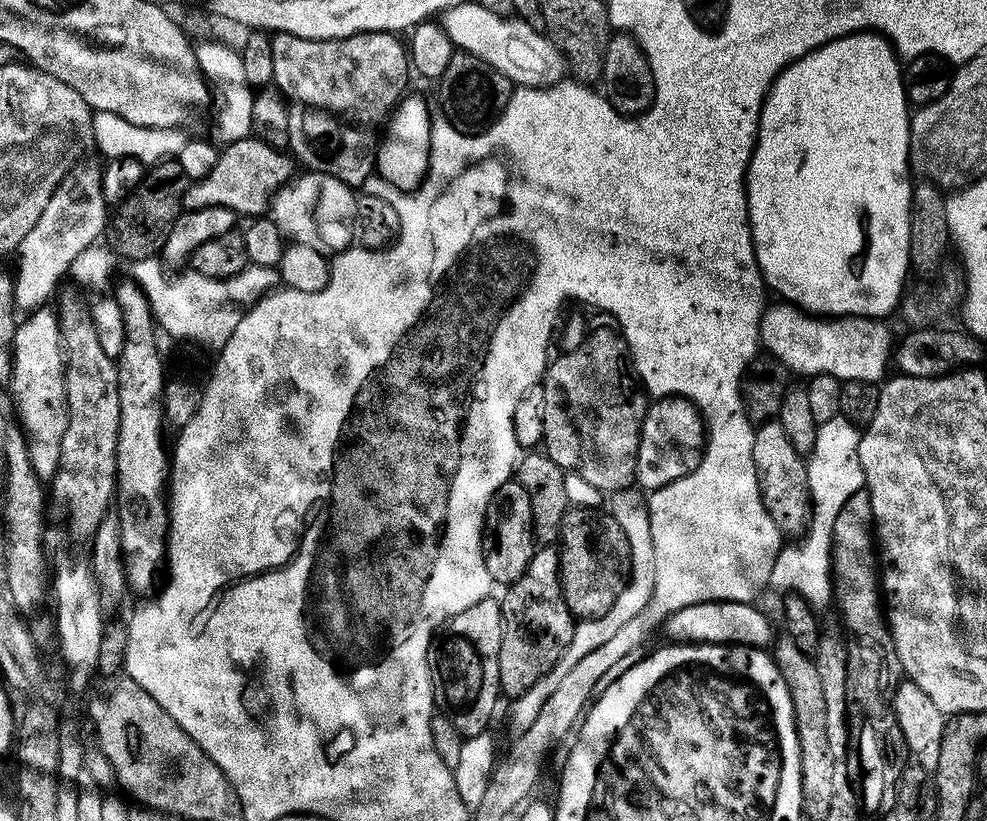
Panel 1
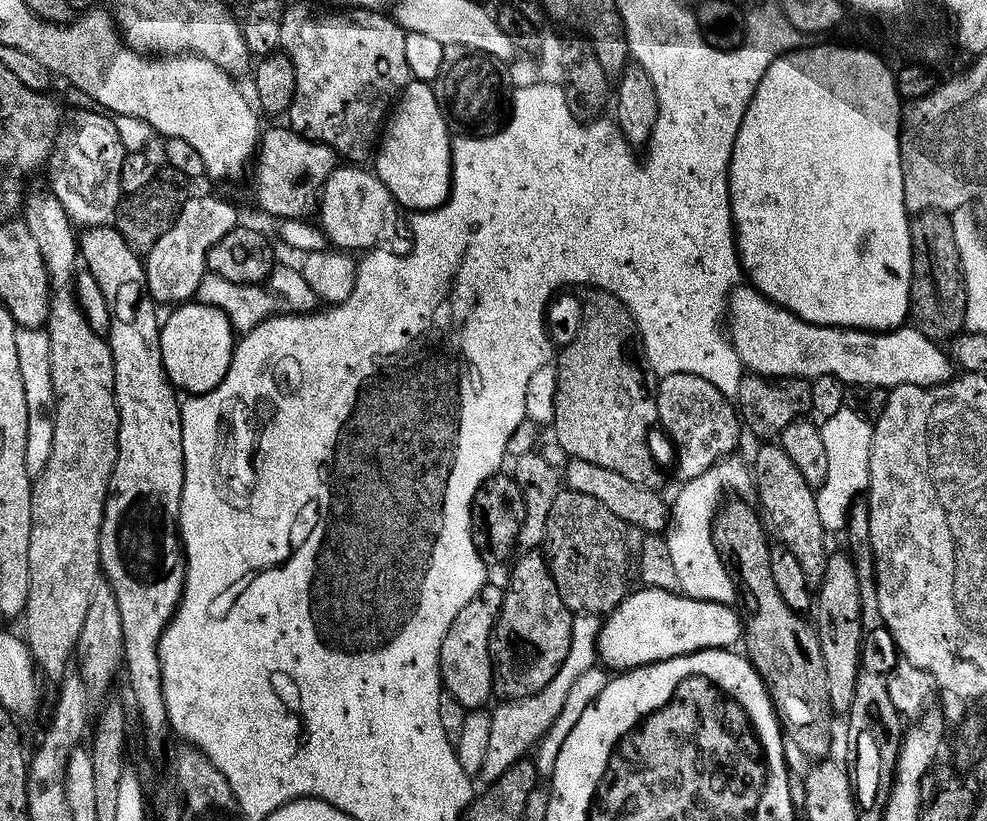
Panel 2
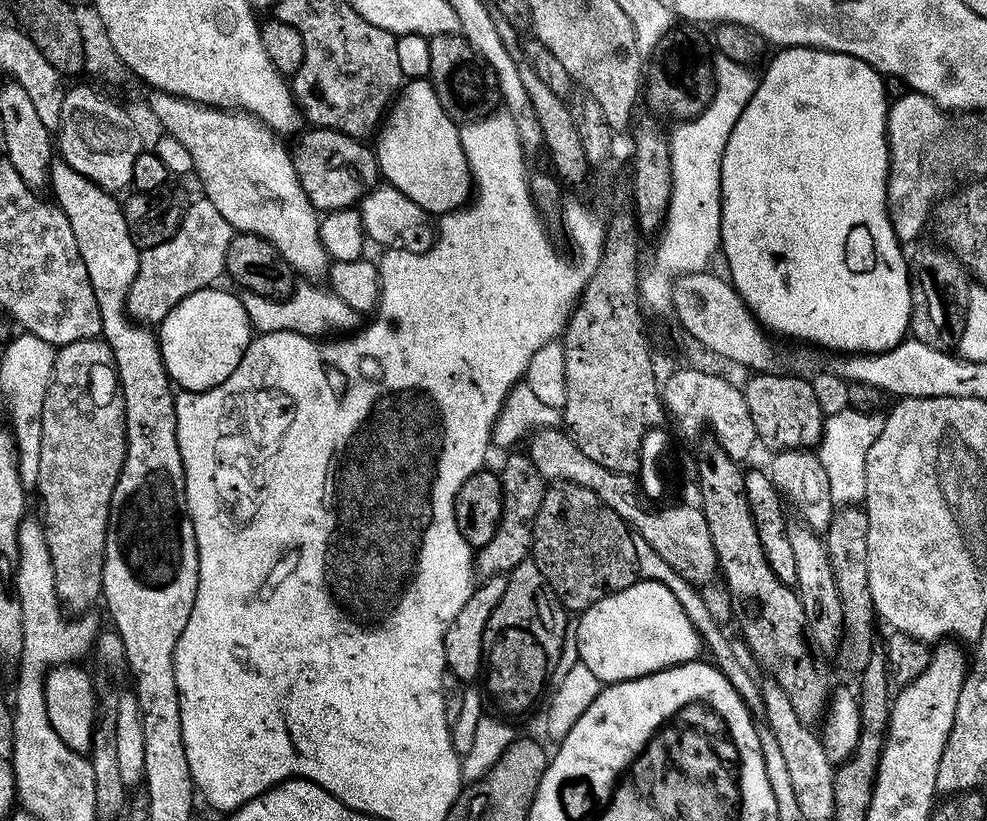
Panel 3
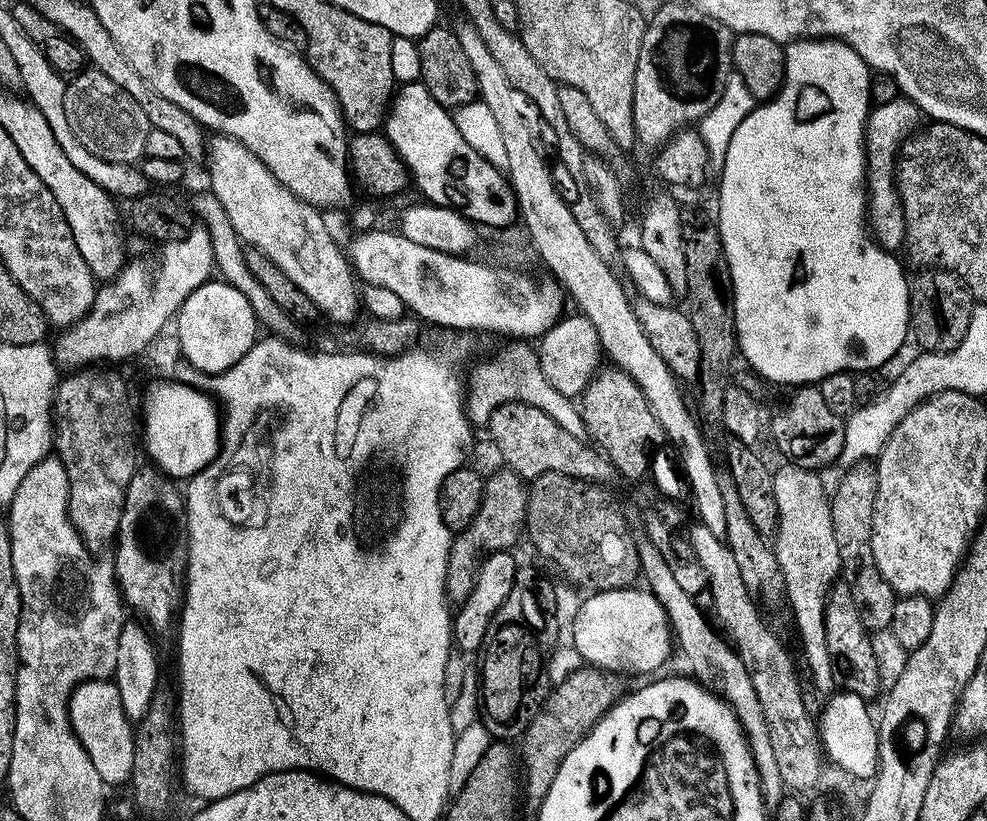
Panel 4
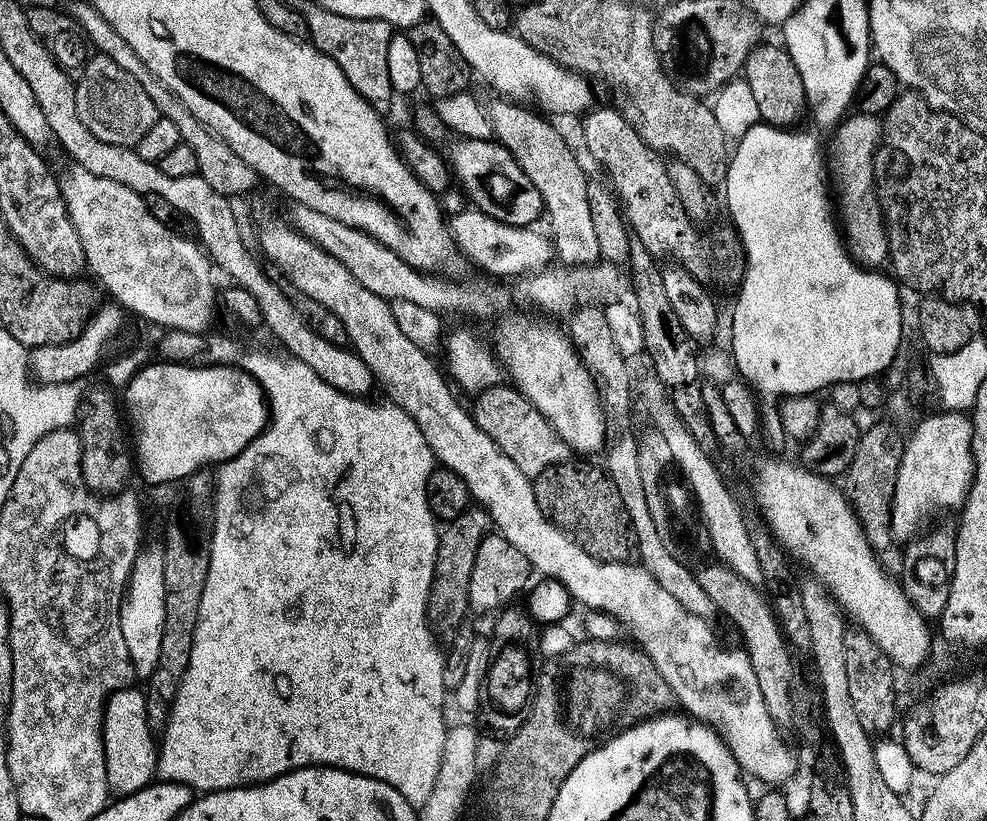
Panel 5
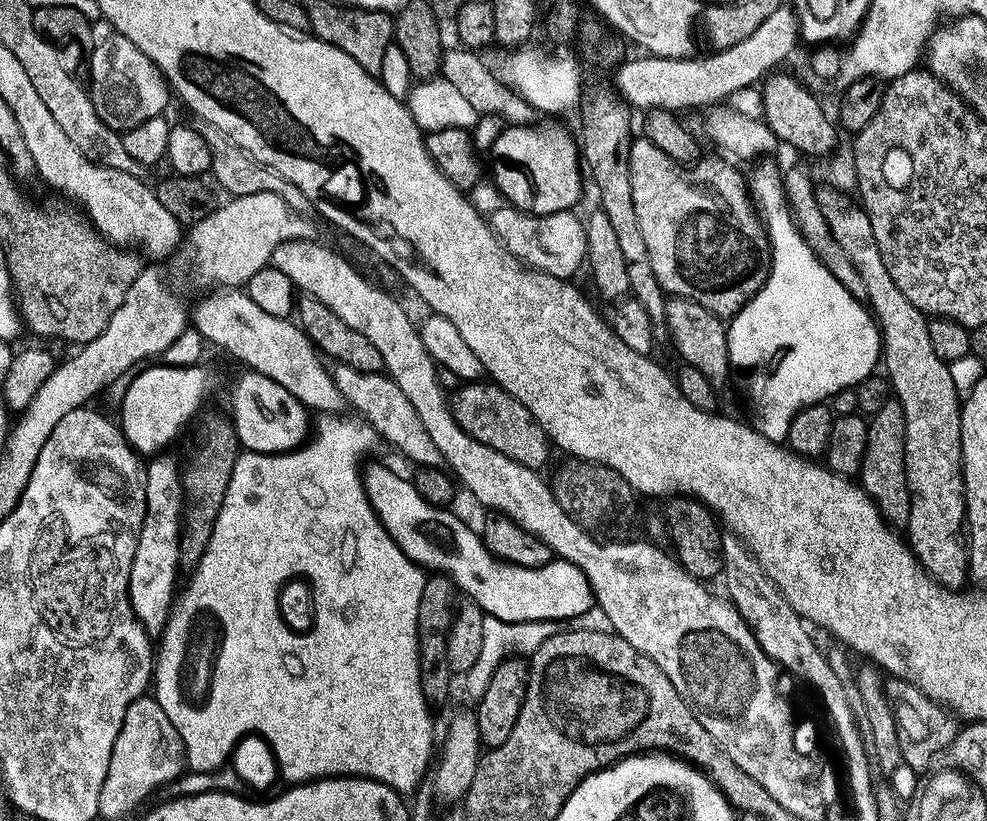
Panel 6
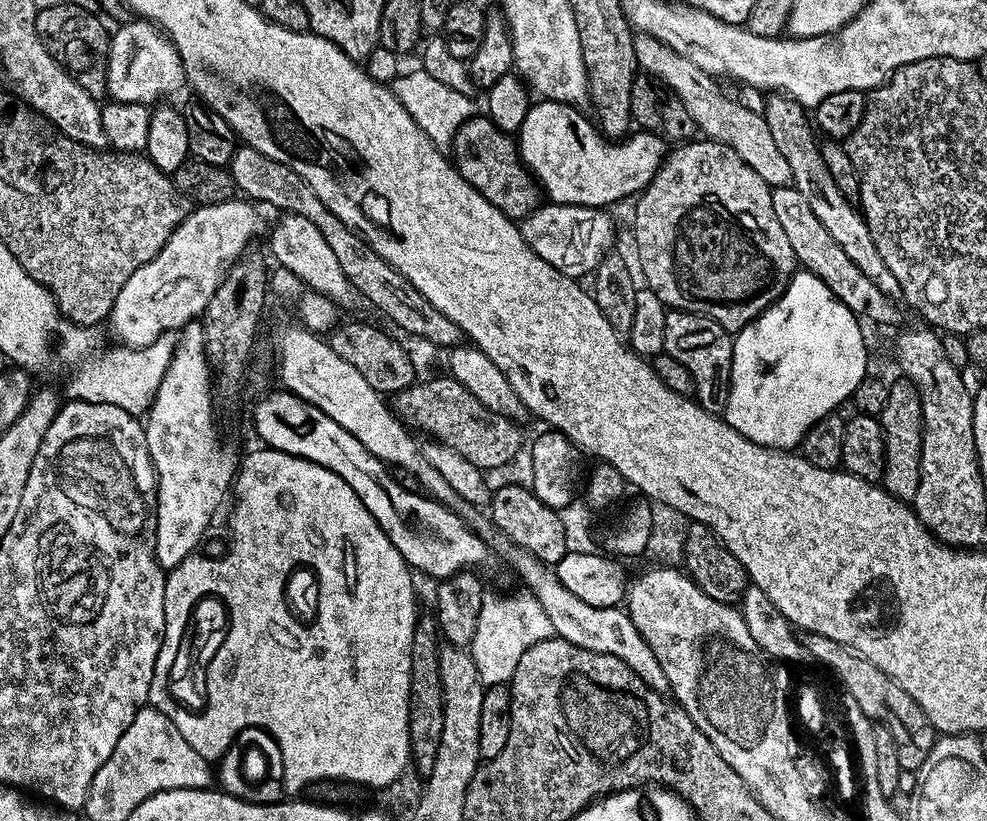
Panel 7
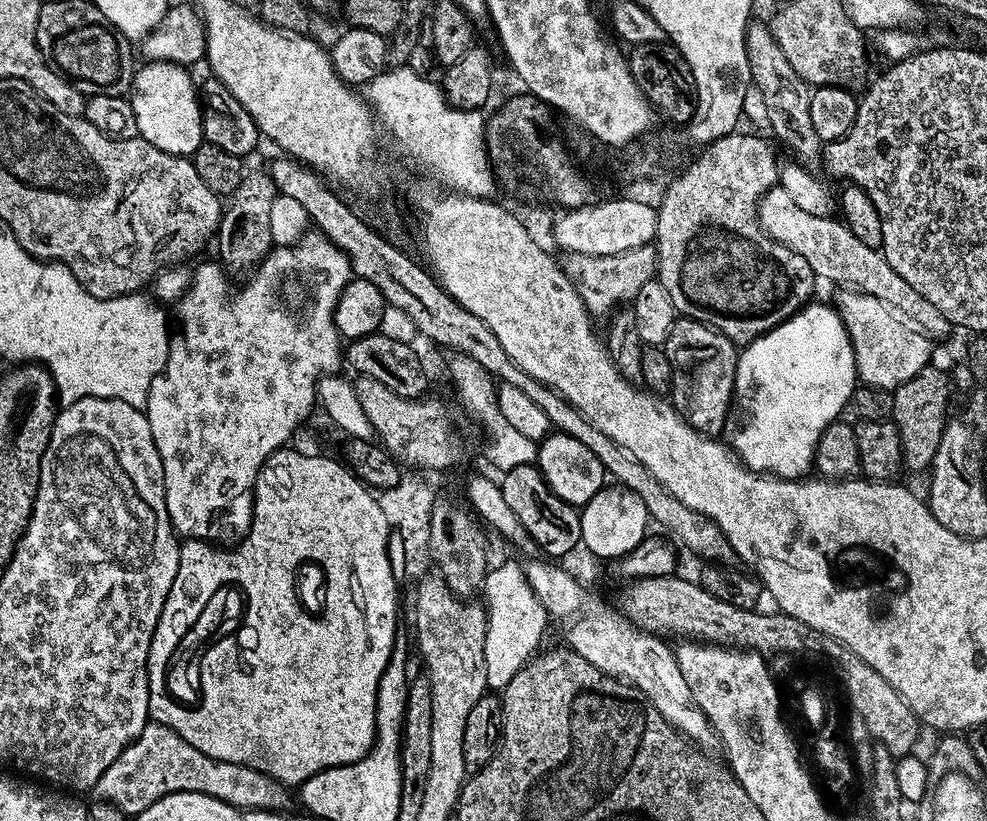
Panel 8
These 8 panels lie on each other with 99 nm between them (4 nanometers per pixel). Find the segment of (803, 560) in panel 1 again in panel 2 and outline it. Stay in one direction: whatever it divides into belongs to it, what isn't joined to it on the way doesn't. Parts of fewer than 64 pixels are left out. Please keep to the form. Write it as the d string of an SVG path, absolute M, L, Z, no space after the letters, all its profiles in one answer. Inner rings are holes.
M842 407L833 417L825 419L819 425L822 434L822 446L826 446L826 482L815 489L818 518L822 518L825 533L832 534L848 523L848 510L852 501L857 499L868 487L868 463L870 462L870 442L872 441L872 424L859 416L854 410Z

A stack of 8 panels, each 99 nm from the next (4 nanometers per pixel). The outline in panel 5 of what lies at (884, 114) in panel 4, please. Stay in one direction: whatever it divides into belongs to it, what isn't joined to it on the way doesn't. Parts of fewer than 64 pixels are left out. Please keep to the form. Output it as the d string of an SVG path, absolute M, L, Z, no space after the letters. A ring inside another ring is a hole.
M857 111L840 121L833 131L832 156L830 152L830 172L842 187L844 200L844 220L842 216L842 236L845 248L857 264L864 266L872 256L873 265L880 266L888 259L887 230L884 227L884 212L876 191L874 177L874 156L880 142L881 121L875 116L867 116Z

